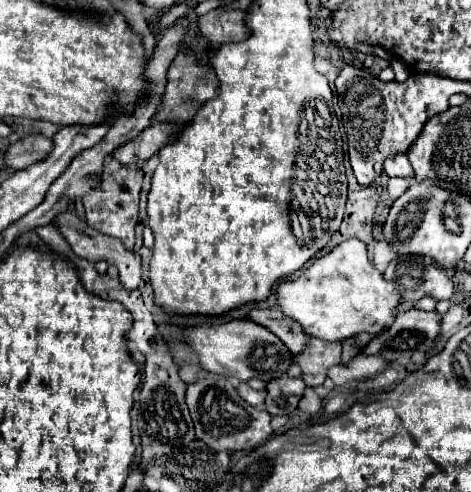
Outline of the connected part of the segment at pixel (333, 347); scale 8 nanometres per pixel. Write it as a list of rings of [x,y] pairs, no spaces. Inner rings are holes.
[[[309,338],[307,350],[295,358],[295,364],[303,368],[303,382],[311,388],[321,386],[327,378],[327,370],[341,362],[341,342],[325,342]]]

